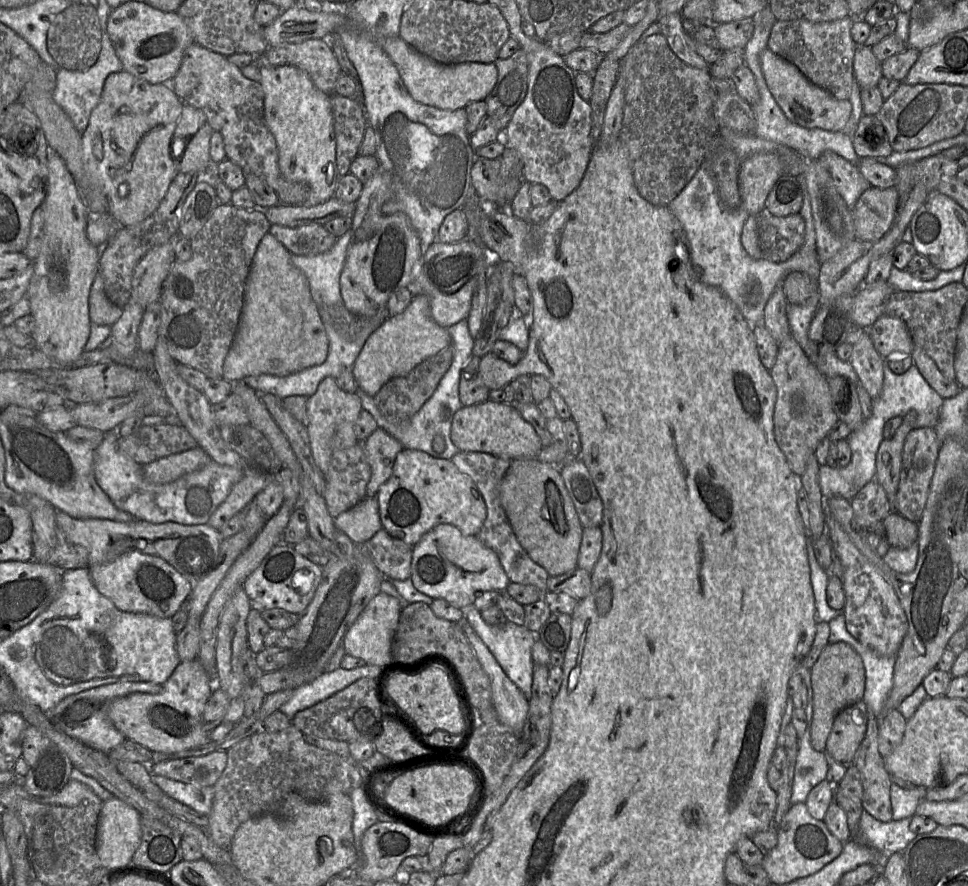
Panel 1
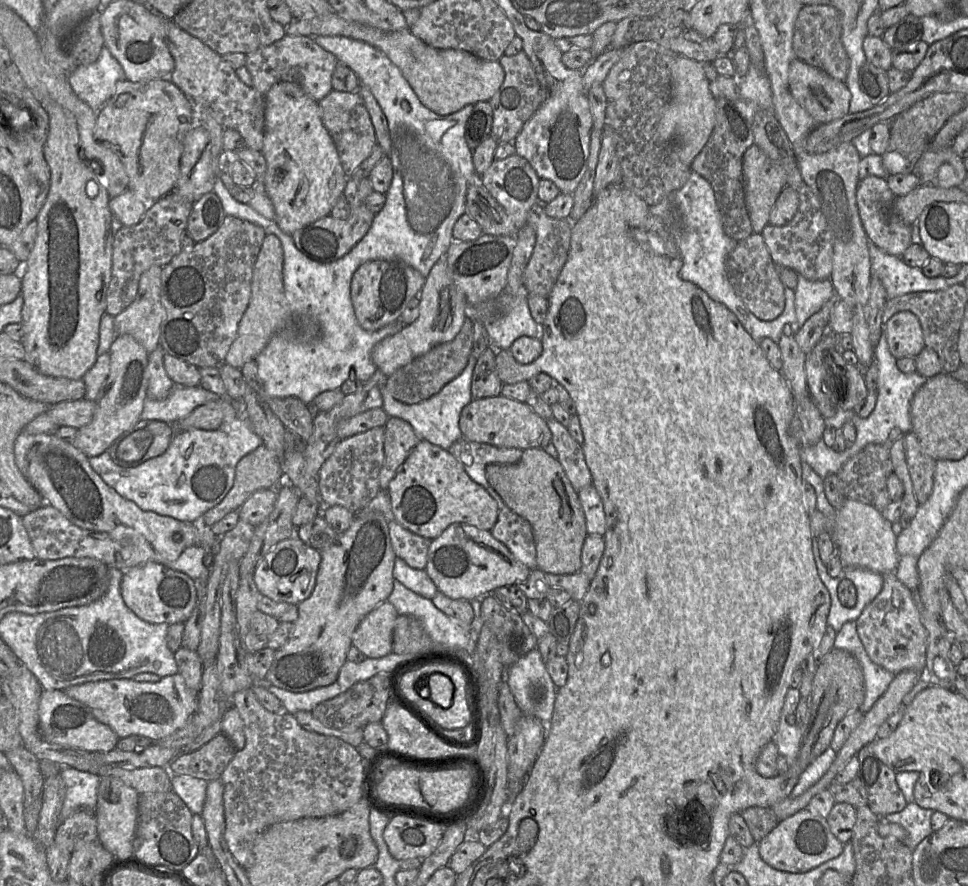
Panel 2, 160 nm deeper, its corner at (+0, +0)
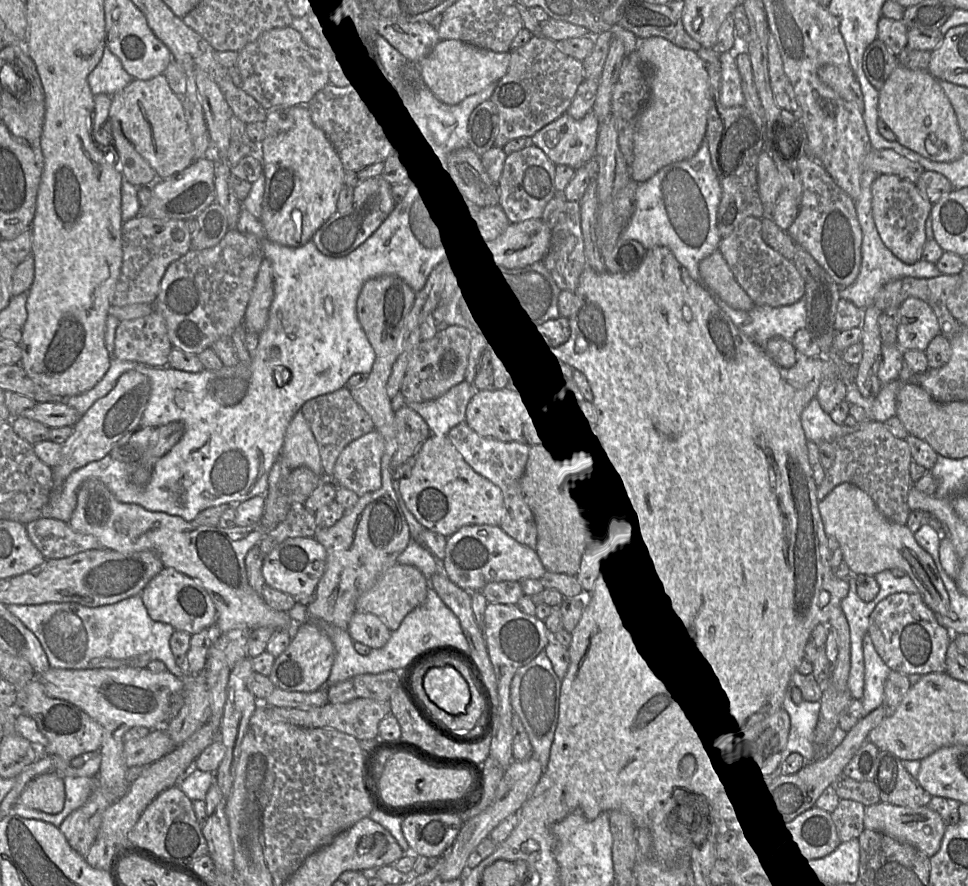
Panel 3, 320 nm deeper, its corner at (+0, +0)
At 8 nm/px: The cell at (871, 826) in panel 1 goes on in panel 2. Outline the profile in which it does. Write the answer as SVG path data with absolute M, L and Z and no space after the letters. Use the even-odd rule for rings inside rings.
M913 802L907 804L901 812L881 818L902 826L907 832L904 844L913 850L923 839L933 833L931 816L934 812L934 810L923 809Z

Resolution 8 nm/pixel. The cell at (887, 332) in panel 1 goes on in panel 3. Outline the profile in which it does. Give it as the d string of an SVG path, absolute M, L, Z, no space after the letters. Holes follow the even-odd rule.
M915 297L907 298L899 307L896 329L897 345L902 351L925 351L940 328L933 309Z

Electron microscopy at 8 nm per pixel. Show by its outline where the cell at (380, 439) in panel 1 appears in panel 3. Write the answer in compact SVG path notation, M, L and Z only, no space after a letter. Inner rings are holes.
M406 405L395 412L395 430L397 448L390 463L390 471L394 480L394 470L406 464L431 436L429 426L425 420Z

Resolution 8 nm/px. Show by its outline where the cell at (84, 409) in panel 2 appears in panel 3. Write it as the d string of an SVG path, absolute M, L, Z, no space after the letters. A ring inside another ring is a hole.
M65 401L36 403L24 410L21 416L41 422L49 428L73 427L80 418L80 414Z

